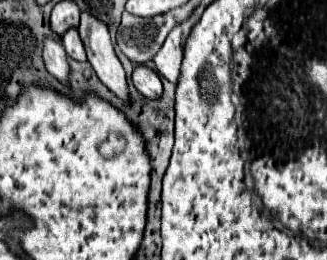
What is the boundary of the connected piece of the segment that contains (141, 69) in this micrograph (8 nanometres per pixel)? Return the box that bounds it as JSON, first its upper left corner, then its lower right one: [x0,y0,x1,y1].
[133,65,163,99]

